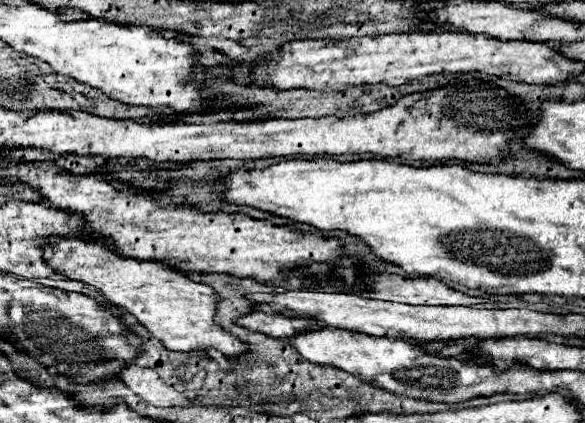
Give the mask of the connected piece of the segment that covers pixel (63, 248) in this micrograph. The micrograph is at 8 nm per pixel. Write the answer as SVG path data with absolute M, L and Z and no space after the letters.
M75 237L47 239L43 257L53 265L57 273L97 287L111 305L129 311L153 337L157 337L171 351L207 353L209 349L217 349L229 359L239 359L243 353L247 353L247 343L239 341L233 333L215 323L215 311L221 297L213 291L213 287L191 281L179 269L171 269L159 261L121 257L103 243Z

